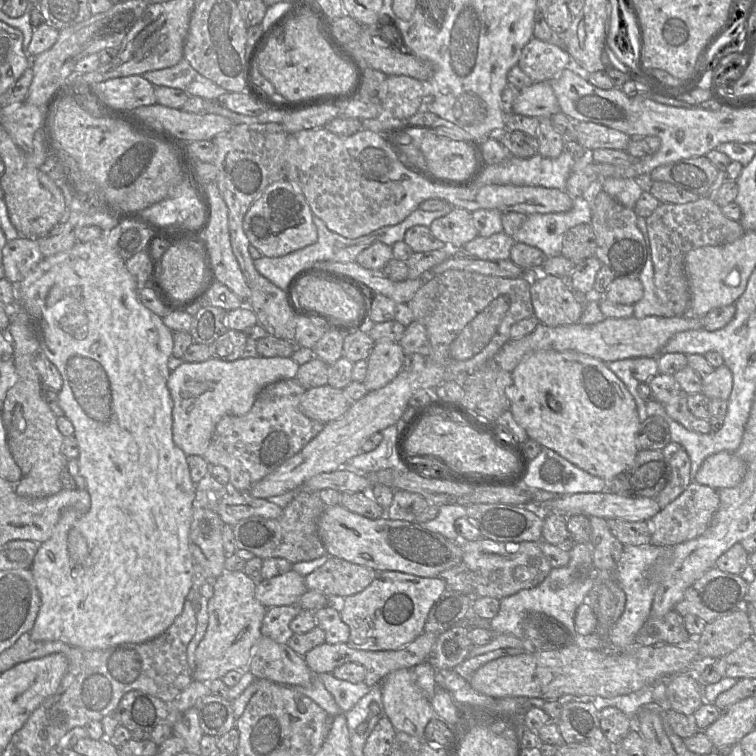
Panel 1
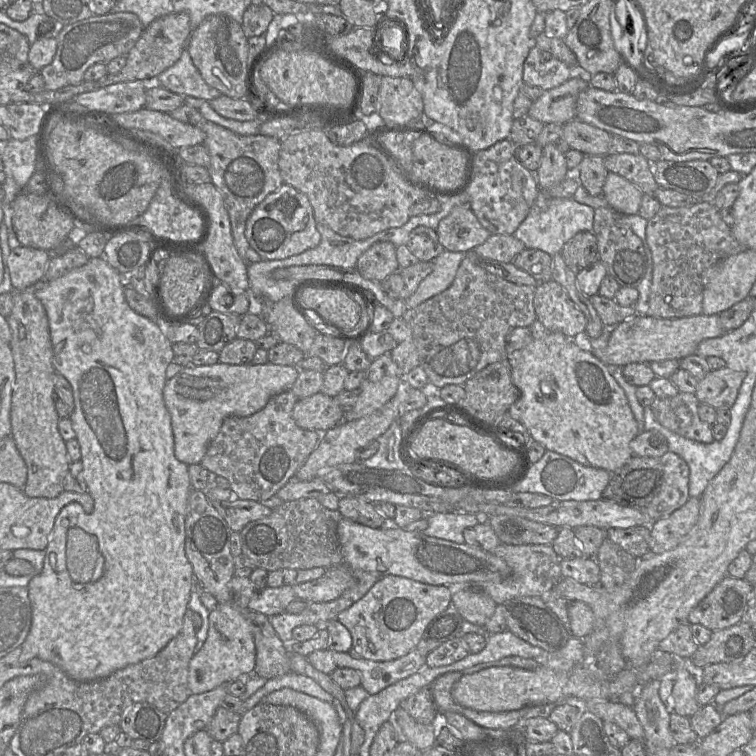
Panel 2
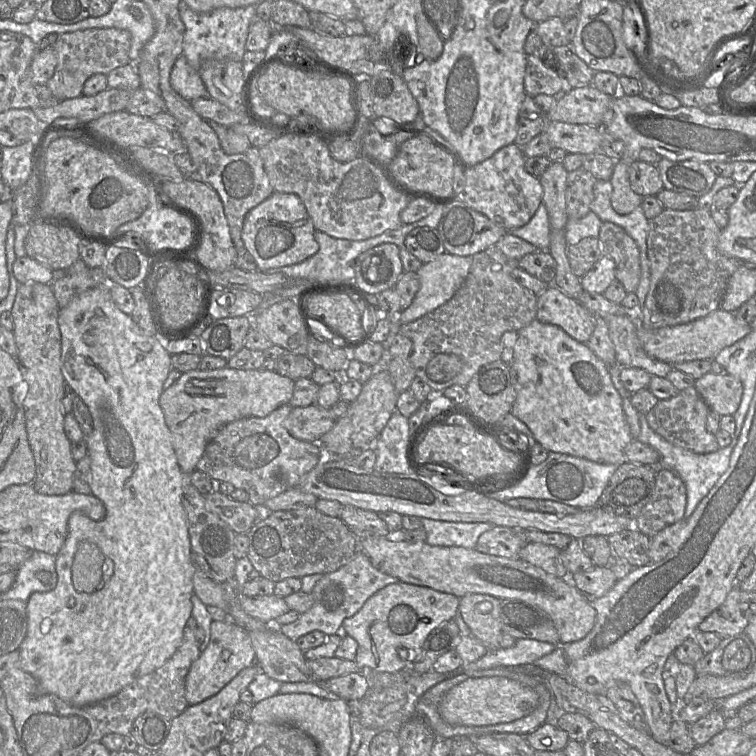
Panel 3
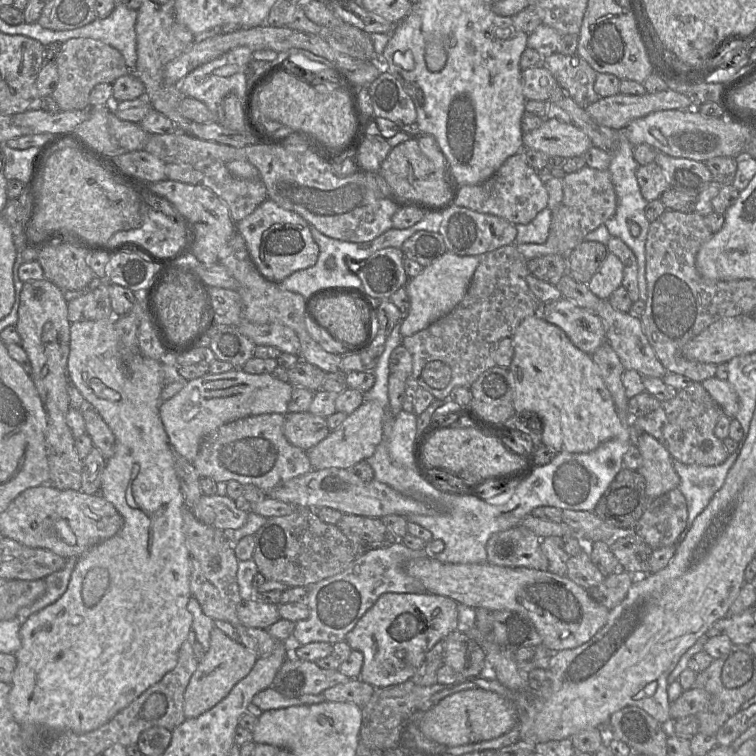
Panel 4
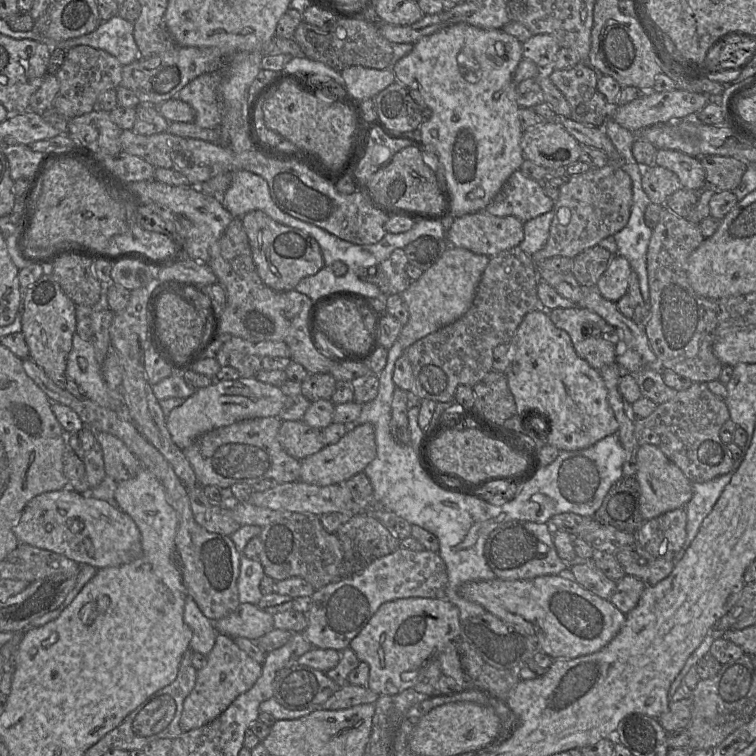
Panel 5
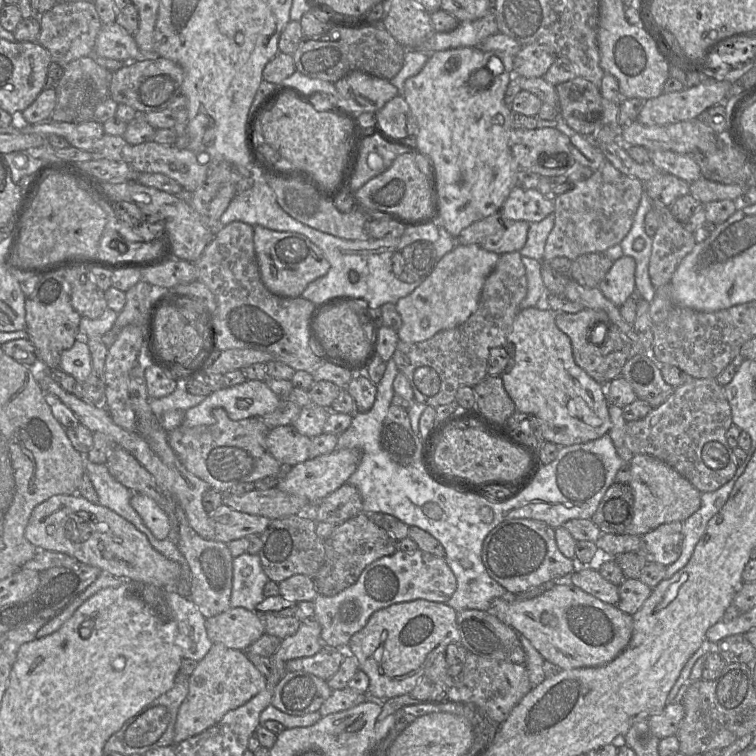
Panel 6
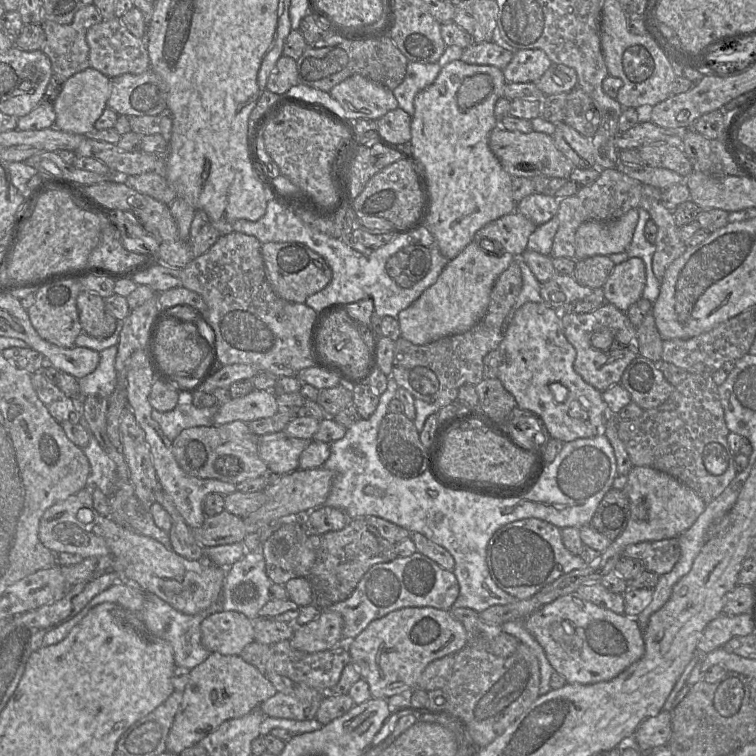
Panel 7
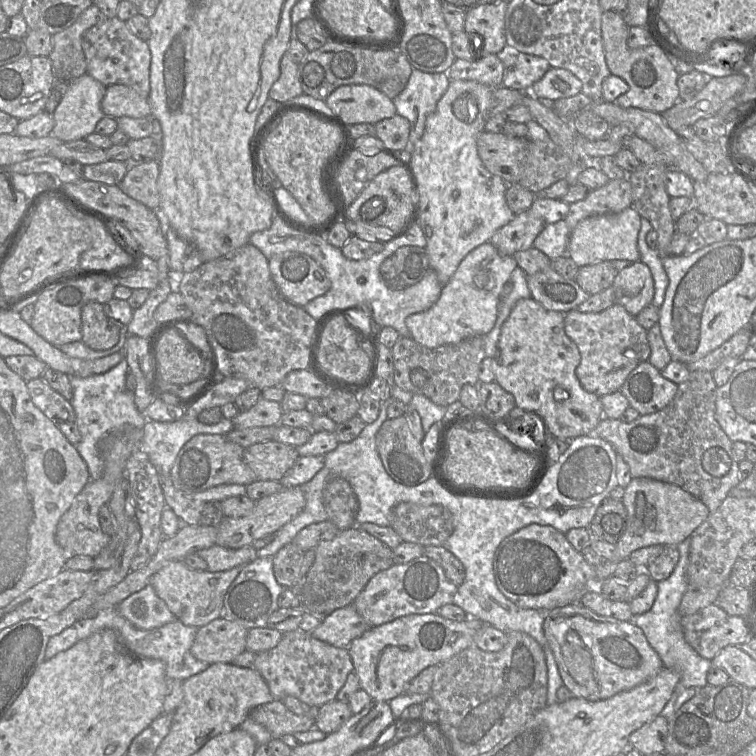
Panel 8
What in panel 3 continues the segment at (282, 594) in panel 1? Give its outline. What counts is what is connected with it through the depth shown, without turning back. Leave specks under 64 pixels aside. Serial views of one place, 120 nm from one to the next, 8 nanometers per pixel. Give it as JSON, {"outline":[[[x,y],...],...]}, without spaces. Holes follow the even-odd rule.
{"outline":[[[238,592],[238,599],[242,609],[248,615],[267,624],[274,624],[277,617],[289,611],[284,598],[274,594],[247,597]]]}

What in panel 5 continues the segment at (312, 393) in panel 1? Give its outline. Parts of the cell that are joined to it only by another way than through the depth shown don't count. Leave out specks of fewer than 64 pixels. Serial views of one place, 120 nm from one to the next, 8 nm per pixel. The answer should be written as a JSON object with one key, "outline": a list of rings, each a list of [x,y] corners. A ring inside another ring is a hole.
{"outline":[[[302,420],[282,421],[277,438],[285,452],[298,460],[303,460],[324,447],[321,430]]]}

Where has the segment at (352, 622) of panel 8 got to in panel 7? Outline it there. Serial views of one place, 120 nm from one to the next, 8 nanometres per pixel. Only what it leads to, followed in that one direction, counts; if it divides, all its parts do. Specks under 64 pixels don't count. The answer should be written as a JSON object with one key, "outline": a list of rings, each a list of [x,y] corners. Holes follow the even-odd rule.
{"outline":[[[323,610],[316,619],[296,626],[289,641],[293,648],[307,653],[329,650],[344,644],[343,625],[341,614]]]}

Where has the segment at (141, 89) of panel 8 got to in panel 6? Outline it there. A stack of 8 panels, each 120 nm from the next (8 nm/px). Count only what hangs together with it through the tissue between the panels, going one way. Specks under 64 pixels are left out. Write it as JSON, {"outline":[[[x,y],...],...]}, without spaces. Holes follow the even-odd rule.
{"outline":[[[116,22],[103,25],[96,37],[95,53],[97,56],[123,62],[142,59],[134,36]]]}

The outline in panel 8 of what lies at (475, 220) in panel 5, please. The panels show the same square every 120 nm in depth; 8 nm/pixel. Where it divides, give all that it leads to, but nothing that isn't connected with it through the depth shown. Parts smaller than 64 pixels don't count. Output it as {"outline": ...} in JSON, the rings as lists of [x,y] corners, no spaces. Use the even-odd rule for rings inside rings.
{"outline":[[[530,210],[516,214],[513,220],[498,229],[489,242],[494,245],[502,255],[513,256],[518,251],[524,251],[533,247],[534,240],[547,224],[543,219],[536,217]]]}

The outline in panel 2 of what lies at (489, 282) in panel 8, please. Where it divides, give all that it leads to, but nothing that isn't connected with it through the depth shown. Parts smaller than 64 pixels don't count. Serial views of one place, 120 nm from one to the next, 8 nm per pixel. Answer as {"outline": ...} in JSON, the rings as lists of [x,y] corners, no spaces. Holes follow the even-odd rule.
{"outline":[[[444,250],[433,261],[432,271],[421,281],[413,295],[406,299],[407,310],[448,289],[466,253]]]}

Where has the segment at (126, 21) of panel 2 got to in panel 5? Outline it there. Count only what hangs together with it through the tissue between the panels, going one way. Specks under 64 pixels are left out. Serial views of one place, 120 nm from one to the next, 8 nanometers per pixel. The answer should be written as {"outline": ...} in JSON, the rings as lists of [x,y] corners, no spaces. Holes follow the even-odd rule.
{"outline":[[[87,45],[72,47],[66,52],[64,62],[56,74],[59,92],[53,101],[53,108],[67,119],[93,111],[95,102],[102,92],[115,90],[120,86],[122,67],[114,56],[104,50]]]}

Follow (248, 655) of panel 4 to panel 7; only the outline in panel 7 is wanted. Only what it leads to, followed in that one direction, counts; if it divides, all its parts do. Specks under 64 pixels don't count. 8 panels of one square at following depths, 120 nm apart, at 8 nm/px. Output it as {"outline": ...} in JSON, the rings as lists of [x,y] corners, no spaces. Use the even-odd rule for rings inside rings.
{"outline":[[[211,653],[190,671],[166,740],[166,751],[179,755],[214,732],[224,721],[247,715],[276,693],[262,669],[245,662],[240,655]]]}

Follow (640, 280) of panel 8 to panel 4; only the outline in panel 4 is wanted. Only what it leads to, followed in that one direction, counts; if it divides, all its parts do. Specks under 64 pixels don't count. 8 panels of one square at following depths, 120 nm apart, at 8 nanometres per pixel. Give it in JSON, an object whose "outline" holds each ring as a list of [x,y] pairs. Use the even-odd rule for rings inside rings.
{"outline":[[[608,253],[599,270],[593,275],[587,286],[601,300],[608,300],[610,295],[622,285],[623,264],[620,259]]]}

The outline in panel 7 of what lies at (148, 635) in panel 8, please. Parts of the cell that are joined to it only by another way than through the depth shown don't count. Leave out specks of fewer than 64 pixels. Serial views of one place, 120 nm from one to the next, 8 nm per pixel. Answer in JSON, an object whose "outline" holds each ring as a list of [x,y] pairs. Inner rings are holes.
{"outline":[[[126,580],[118,581],[106,590],[96,595],[77,615],[72,619],[60,624],[50,630],[43,637],[42,646],[51,646],[58,644],[65,639],[71,630],[78,625],[89,611],[96,605],[110,602],[116,603],[133,612],[148,628],[148,630],[157,637],[168,641],[174,651],[174,660],[176,666],[185,667],[189,670],[201,664],[211,654],[209,650],[203,647],[201,643],[201,622],[205,614],[187,615],[184,614],[167,602],[160,599],[157,595],[147,592],[142,588],[129,583]]]}

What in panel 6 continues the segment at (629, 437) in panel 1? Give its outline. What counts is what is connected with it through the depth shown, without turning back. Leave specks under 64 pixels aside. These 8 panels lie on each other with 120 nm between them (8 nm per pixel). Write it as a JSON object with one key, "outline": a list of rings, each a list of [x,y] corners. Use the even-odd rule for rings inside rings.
{"outline":[[[537,307],[520,310],[514,319],[506,345],[500,347],[506,347],[510,355],[509,363],[501,375],[504,388],[514,402],[516,411],[538,419],[546,441],[558,446],[570,446],[593,441],[610,431],[612,422],[608,411],[606,387],[575,363],[571,340],[557,327],[555,312],[550,309],[540,310]]]}

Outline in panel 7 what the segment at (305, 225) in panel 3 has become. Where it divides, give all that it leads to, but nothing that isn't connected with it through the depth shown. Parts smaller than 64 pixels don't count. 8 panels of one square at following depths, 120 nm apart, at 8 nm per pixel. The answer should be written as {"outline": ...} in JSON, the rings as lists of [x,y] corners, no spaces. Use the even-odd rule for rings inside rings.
{"outline":[[[268,242],[261,245],[268,281],[275,293],[291,303],[305,303],[307,298],[324,289],[332,279],[327,262],[305,244]]]}

